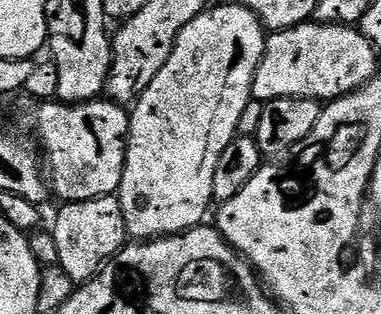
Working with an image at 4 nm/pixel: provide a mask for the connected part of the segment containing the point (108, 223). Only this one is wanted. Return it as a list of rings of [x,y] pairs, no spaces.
[[[116,195],[94,200],[75,200],[60,205],[51,231],[59,250],[59,267],[71,274],[74,285],[92,280],[127,243],[121,201]]]

